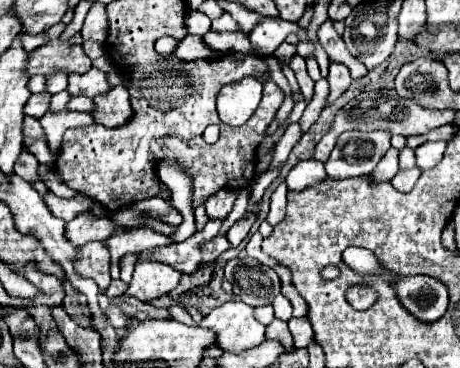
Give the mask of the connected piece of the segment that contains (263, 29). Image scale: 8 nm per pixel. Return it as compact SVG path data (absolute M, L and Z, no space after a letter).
M263 17L263 19L253 27L253 31L249 33L249 39L251 39L251 45L253 45L257 51L269 55L269 53L273 53L273 51L285 41L290 33L299 36L299 45L297 45L297 50L299 50L298 55L305 59L313 57L315 45L311 43L311 39L307 39L305 29L299 27L297 23L285 21L280 17Z

